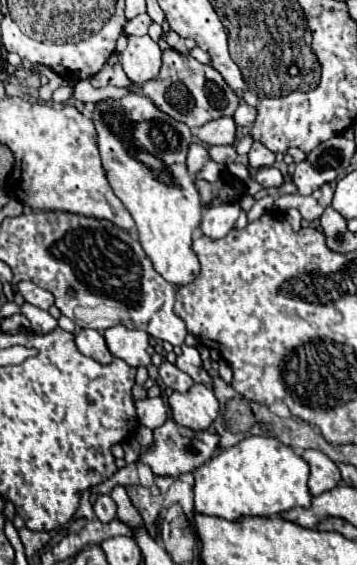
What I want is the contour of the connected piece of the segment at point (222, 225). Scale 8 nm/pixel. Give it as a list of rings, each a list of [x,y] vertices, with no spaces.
[[[239,203],[205,209],[201,221],[201,233],[209,239],[223,239],[233,229],[239,213],[241,213]]]

